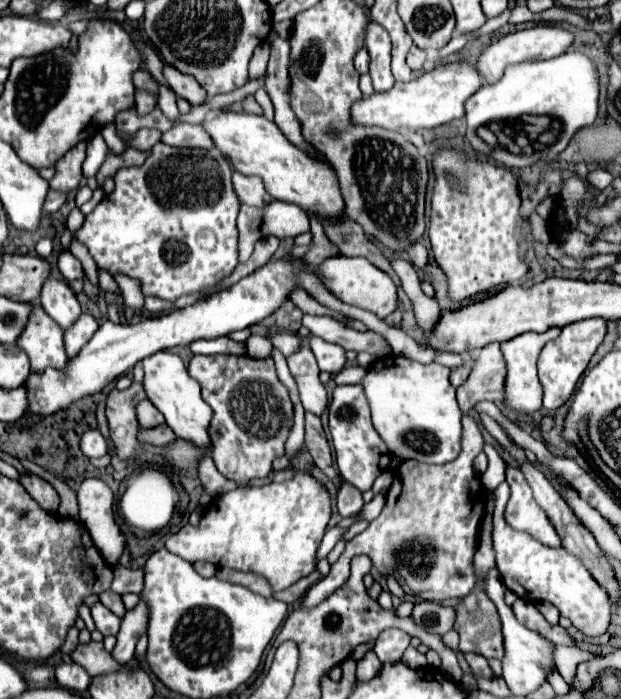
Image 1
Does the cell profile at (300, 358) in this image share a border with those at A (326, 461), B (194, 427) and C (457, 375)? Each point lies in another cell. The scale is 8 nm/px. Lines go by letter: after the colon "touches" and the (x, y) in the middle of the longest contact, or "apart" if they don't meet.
A: touches (312, 413)
B: apart
C: apart

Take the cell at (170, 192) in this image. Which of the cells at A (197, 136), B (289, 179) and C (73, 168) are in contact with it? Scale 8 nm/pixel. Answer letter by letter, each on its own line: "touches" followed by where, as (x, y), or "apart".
A: touches (185, 147)
B: touches (224, 155)
C: apart

